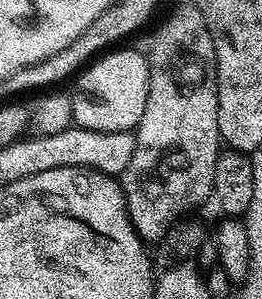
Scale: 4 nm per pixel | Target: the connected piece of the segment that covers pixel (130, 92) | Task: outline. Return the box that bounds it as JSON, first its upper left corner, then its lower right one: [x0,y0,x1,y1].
[72,47,150,132]

